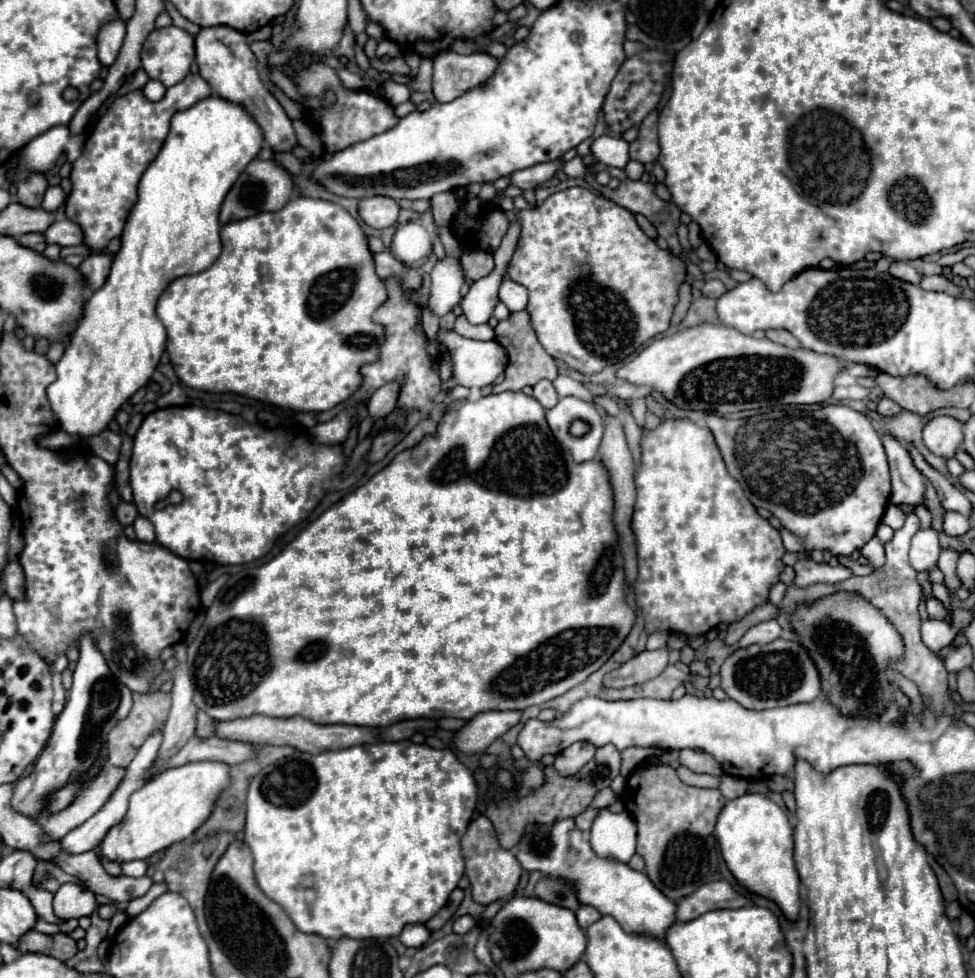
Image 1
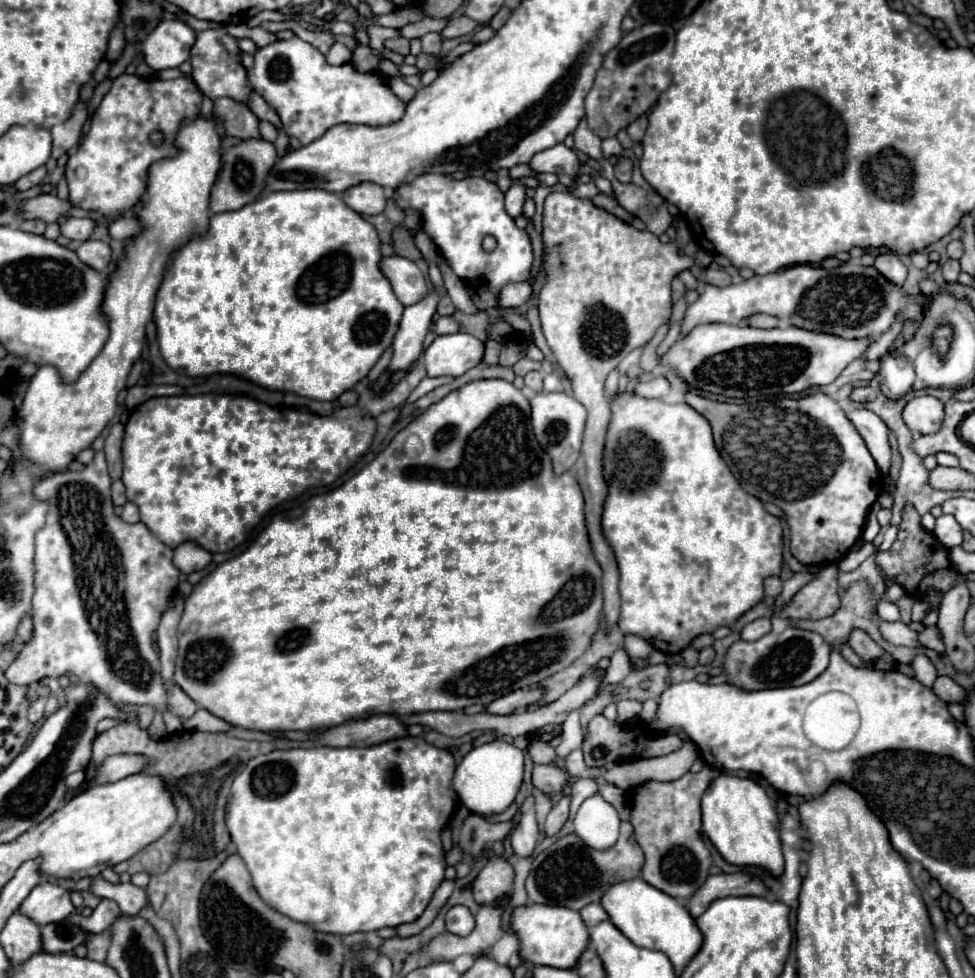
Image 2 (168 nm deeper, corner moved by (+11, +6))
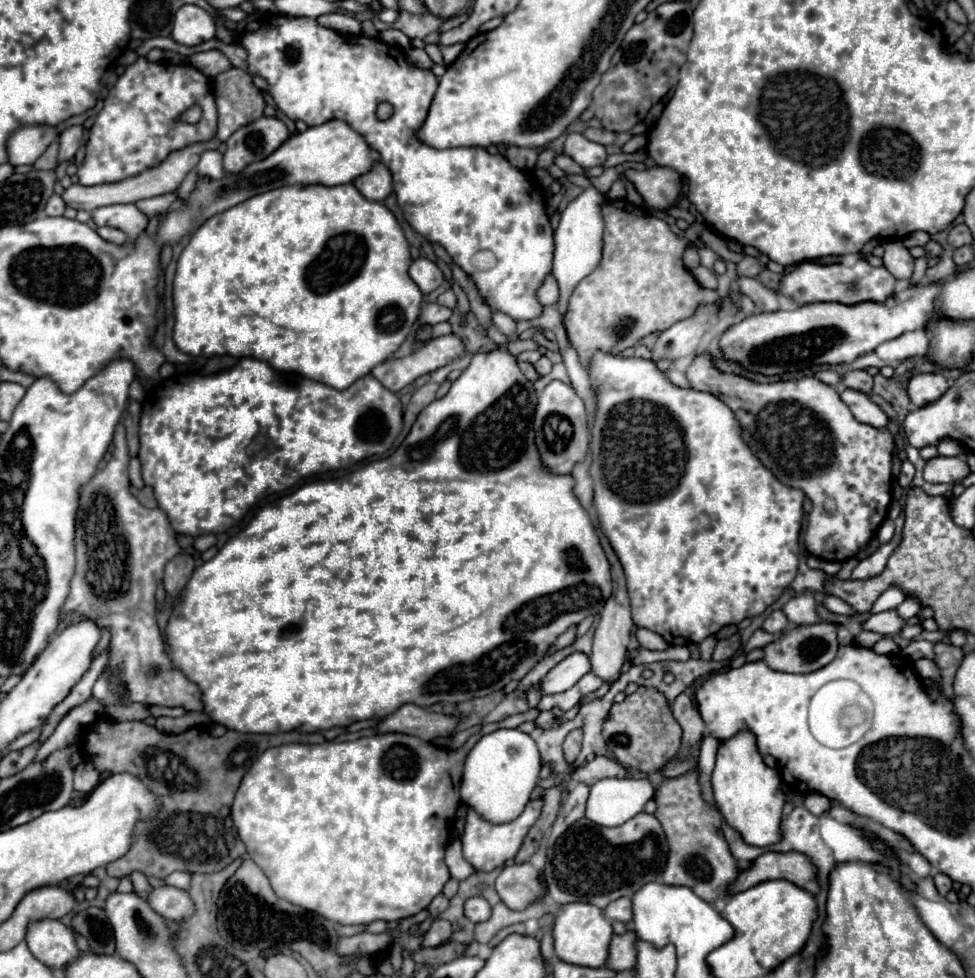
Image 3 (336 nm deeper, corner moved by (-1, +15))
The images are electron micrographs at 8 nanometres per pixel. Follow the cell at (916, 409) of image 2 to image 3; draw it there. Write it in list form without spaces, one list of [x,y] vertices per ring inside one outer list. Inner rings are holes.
[[[916,374],[908,382],[908,396],[916,408],[938,400],[948,390],[948,382],[942,374]]]

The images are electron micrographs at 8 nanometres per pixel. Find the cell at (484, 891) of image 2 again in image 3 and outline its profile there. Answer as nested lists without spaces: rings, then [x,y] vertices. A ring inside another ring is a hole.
[[[508,864],[496,878],[496,892],[512,910],[524,910],[544,896],[540,872],[530,864]]]

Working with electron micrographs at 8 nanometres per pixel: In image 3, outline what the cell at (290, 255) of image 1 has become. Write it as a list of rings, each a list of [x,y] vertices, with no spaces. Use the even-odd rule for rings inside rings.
[[[354,184],[342,186],[284,186],[276,188],[258,196],[248,198],[234,208],[228,208],[222,214],[212,216],[206,220],[190,238],[188,246],[182,250],[176,266],[176,278],[172,288],[174,298],[174,342],[176,346],[192,356],[216,356],[216,354],[230,354],[230,356],[252,356],[258,360],[268,362],[276,370],[284,372],[298,372],[310,380],[322,382],[336,390],[346,390],[358,378],[366,376],[376,364],[384,362],[392,356],[398,346],[406,340],[412,324],[420,314],[422,292],[416,282],[408,276],[408,264],[412,262],[408,240],[394,218],[394,214],[382,202],[366,200]]]

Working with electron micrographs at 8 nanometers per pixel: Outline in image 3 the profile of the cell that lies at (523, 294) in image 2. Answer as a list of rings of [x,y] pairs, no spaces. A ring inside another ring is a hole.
[[[550,274],[550,276],[544,280],[544,284],[540,286],[540,290],[538,290],[538,300],[540,300],[542,306],[552,306],[552,304],[558,302],[558,296],[560,296],[560,292],[558,292],[556,278]]]

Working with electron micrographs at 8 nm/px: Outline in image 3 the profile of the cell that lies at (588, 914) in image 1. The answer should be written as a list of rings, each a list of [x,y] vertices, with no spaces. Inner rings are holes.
[[[620,898],[620,900],[614,900],[612,904],[608,904],[608,908],[604,910],[604,916],[608,920],[620,920],[624,924],[630,924],[632,922],[632,902],[630,902],[630,898]]]

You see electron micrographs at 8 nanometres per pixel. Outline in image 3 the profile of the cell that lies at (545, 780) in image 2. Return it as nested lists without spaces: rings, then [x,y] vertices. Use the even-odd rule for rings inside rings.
[[[596,756],[586,766],[574,770],[574,780],[592,786],[596,780],[602,780],[602,778],[630,778],[630,774],[632,774],[632,768],[620,766],[614,758]]]

